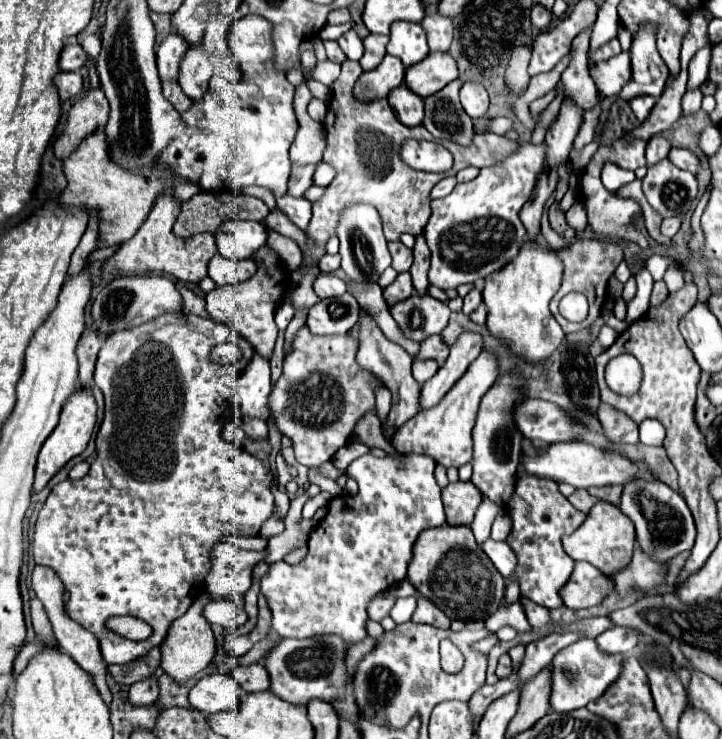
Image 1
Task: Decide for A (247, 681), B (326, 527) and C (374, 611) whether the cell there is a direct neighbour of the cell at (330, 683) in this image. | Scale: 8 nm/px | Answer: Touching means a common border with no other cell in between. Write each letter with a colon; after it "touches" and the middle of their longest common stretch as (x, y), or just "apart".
A: touches (268, 675)
B: touches (319, 634)
C: apart

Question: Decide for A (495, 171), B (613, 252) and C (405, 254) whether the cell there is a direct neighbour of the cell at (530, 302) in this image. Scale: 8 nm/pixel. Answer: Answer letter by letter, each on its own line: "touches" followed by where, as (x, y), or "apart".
A: touches (507, 262)
B: touches (554, 295)
C: apart

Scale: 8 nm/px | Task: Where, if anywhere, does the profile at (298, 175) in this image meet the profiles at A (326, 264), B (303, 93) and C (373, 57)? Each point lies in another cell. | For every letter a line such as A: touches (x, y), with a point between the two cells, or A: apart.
A: apart
B: touches (304, 163)
C: apart

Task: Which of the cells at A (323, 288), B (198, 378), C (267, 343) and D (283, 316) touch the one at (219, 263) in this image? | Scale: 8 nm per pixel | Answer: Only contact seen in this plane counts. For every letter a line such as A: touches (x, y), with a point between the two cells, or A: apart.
A: apart
B: apart
C: touches (245, 280)
D: apart

